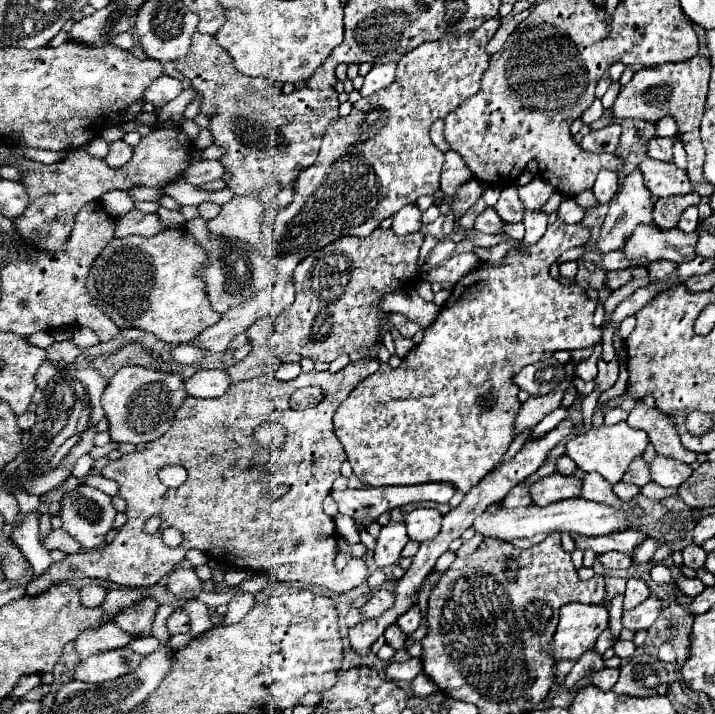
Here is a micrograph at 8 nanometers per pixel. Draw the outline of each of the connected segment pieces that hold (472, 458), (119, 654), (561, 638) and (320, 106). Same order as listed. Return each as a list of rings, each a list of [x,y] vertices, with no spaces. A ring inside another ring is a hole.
[[[556,219],[552,225],[548,225],[544,237],[526,247],[522,245],[522,249],[526,249],[526,253],[518,253],[518,251],[510,251],[506,253],[506,257],[502,259],[500,265],[492,265],[492,263],[482,263],[478,265],[474,271],[470,271],[462,281],[458,281],[446,301],[446,305],[442,307],[438,319],[426,327],[424,339],[422,343],[418,343],[404,359],[402,365],[398,369],[392,369],[388,363],[382,363],[380,369],[366,377],[362,383],[358,383],[358,387],[348,395],[348,399],[338,407],[338,411],[334,413],[334,433],[340,439],[340,443],[344,445],[344,451],[348,455],[348,463],[354,469],[354,475],[372,487],[384,487],[384,485],[418,485],[418,483],[430,483],[430,481],[446,481],[456,485],[456,489],[460,489],[462,493],[468,493],[482,477],[486,477],[494,465],[500,463],[502,455],[506,453],[506,449],[512,443],[512,427],[514,427],[514,415],[518,413],[520,401],[518,401],[518,387],[512,383],[512,375],[514,371],[520,371],[522,367],[534,363],[534,361],[542,361],[546,357],[552,357],[554,351],[566,350],[574,351],[588,349],[588,347],[596,347],[600,343],[602,331],[600,327],[594,327],[592,323],[592,315],[594,315],[594,307],[596,303],[590,301],[586,297],[586,291],[572,283],[572,285],[560,285],[556,279],[550,277],[550,265],[568,249],[584,245],[588,241],[590,233],[586,227],[582,225],[568,225],[560,219]]]
[[[122,647],[118,651],[112,649],[112,651],[96,653],[90,659],[84,659],[76,665],[74,679],[86,681],[86,683],[114,681],[114,679],[134,671],[142,659],[144,659],[144,655],[138,655],[128,647]]]
[[[568,603],[560,609],[560,621],[552,643],[544,647],[556,663],[576,661],[584,651],[594,647],[598,635],[608,627],[608,611],[604,605]]]
[[[194,33],[192,45],[188,55],[174,61],[174,67],[190,79],[192,87],[198,95],[202,95],[200,111],[210,117],[210,131],[214,135],[214,145],[224,149],[224,155],[220,157],[220,163],[226,171],[232,173],[228,181],[228,189],[232,189],[236,195],[246,195],[250,191],[260,191],[264,187],[270,187],[272,183],[282,183],[284,187],[292,187],[298,171],[302,167],[310,167],[316,161],[320,141],[326,129],[326,123],[338,119],[338,91],[334,87],[326,89],[294,89],[292,93],[282,91],[282,83],[274,83],[266,77],[246,77],[236,67],[230,55],[218,47],[216,39],[212,35]]]

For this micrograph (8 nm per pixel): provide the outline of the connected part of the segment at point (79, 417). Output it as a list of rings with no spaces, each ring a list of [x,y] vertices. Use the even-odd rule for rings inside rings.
[[[66,367],[44,389],[44,397],[36,409],[36,425],[32,427],[30,445],[26,449],[24,463],[20,463],[14,473],[4,481],[6,491],[14,493],[22,489],[30,495],[44,495],[56,489],[70,477],[76,459],[84,453],[90,453],[94,447],[92,437],[96,433],[96,423],[104,417],[100,395],[106,389],[106,379],[92,367]]]

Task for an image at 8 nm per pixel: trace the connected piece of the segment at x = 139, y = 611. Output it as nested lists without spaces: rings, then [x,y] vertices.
[[[146,597],[146,599],[140,599],[138,603],[134,603],[130,607],[124,607],[114,617],[114,623],[122,631],[130,633],[132,637],[148,637],[152,631],[152,621],[154,621],[156,609],[158,609],[158,601]]]

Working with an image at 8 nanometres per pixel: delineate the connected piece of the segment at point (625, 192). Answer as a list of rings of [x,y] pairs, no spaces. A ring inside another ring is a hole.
[[[638,171],[628,173],[620,183],[620,191],[610,201],[610,209],[596,243],[598,253],[622,249],[624,239],[636,225],[652,223],[652,207],[654,205],[642,183],[642,175]]]

